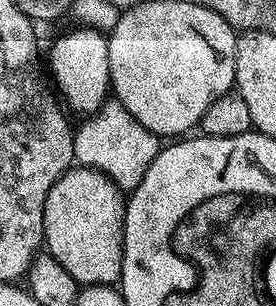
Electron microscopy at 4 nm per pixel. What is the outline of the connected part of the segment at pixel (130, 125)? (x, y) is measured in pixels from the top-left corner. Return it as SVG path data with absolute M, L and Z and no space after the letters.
M115 101L105 102L102 110L87 116L81 127L74 131L75 162L82 167L93 167L106 177L110 177L121 192L131 193L146 177L146 169L162 146L161 136L145 129L122 104Z

